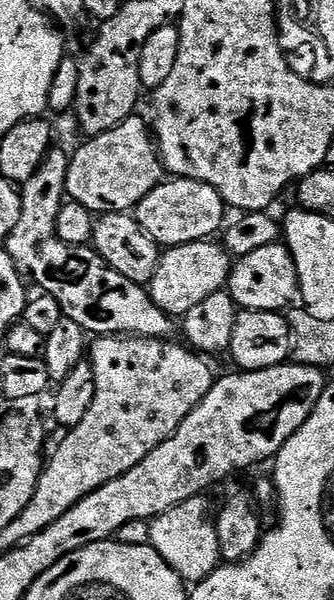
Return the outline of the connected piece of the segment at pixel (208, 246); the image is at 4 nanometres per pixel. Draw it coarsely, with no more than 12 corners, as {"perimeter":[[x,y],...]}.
{"perimeter":[[223,243],[167,249],[152,301],[182,318],[227,285],[233,257]]}

